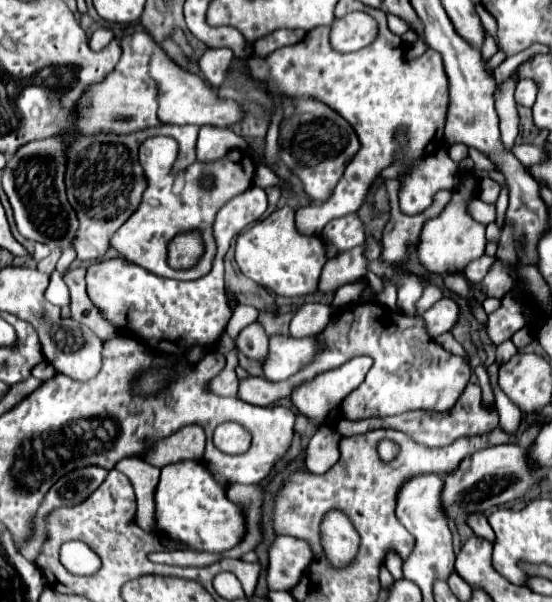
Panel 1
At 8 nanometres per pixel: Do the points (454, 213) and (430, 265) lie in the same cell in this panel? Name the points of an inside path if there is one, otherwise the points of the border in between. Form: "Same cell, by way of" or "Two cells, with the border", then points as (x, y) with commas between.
Same cell, by way of (435, 266)

